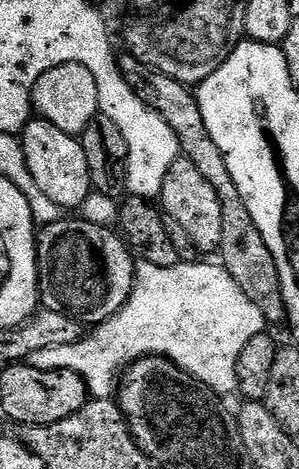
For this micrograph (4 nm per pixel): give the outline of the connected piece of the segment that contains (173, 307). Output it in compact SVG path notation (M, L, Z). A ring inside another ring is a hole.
M140 261L136 267L136 282L132 294L122 308L101 325L95 326L89 335L81 336L79 341L66 347L50 347L46 351L34 351L27 364L38 371L72 371L88 385L93 398L104 399L117 384L118 378L129 365L139 357L167 357L180 369L195 377L205 389L213 394L237 392L236 364L242 347L254 339L254 335L265 332L266 322L262 311L242 295L242 287L230 279L230 275L219 263L200 265L201 263L181 263L174 267L154 267L154 263Z

